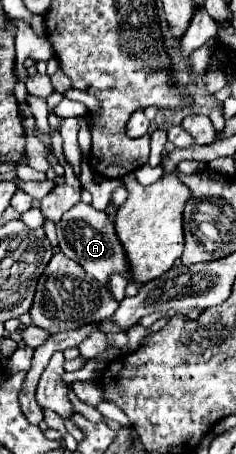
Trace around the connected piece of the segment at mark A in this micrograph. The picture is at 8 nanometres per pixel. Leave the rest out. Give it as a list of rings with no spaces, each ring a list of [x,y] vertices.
[[[77,202],[71,210],[67,210],[67,214],[63,214],[63,218],[57,222],[57,242],[59,250],[67,258],[79,262],[85,268],[85,272],[99,282],[109,282],[111,272],[127,276],[127,260],[123,256],[125,250],[119,238],[115,236],[113,220],[109,218],[109,214],[95,210],[91,204]]]

